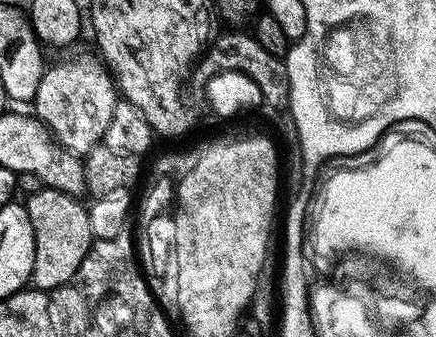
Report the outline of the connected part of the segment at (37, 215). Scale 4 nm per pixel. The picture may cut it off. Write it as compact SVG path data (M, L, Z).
M49 187L25 198L28 219L32 219L32 235L36 235L36 259L30 276L33 288L49 291L66 285L94 244L96 239L88 223L89 208L78 201L81 200L77 196Z

